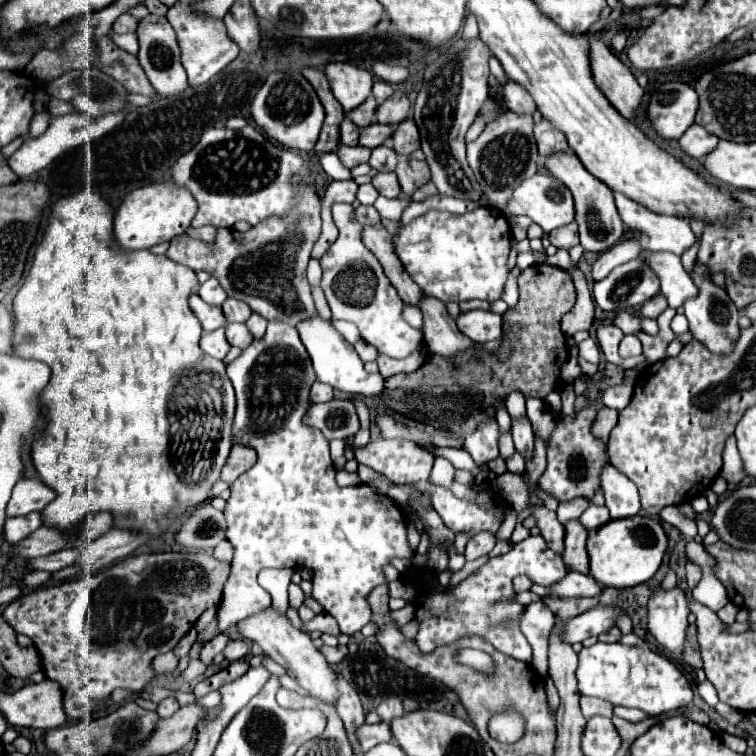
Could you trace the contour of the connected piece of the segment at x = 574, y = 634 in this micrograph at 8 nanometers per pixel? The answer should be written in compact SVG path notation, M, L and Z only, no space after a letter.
M597 606L593 610L587 610L581 616L571 618L569 622L563 624L559 636L563 642L567 644L575 644L575 642L583 642L589 636L599 636L601 632L609 630L611 626L615 626L617 616L621 614L621 608L605 608L605 606Z

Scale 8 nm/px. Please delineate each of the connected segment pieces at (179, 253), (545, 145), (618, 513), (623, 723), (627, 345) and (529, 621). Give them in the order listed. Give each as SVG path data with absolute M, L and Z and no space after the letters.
M301 190L301 202L285 222L271 218L247 232L219 228L215 242L207 244L187 234L171 240L167 258L191 270L209 272L219 280L227 296L245 302L253 312L267 322L285 322L297 326L303 320L317 316L311 288L305 278L305 268L311 258L311 248L321 236L321 200L315 190Z
M541 120L541 124L535 126L535 142L543 158L559 152L569 152L565 136L559 130L553 130L553 126L549 126L549 122L545 120Z
M611 464L605 466L601 474L601 488L605 494L605 506L609 508L613 520L631 518L639 514L641 504L637 486L629 478L623 478L623 474L617 472Z
M613 716L613 724L623 738L623 746L631 744L637 736L641 736L643 732L647 732L651 726L655 726L659 722L663 722L663 718L647 718L647 720L641 720L641 722L627 722L627 720Z
M625 334L625 338L619 344L619 354L621 356L639 356L641 354L641 342L635 334Z
M533 602L529 604L521 614L519 614L519 630L525 634L533 648L533 666L535 670L545 676L547 674L547 638L549 630L555 626L557 618L555 614L543 606L543 602Z

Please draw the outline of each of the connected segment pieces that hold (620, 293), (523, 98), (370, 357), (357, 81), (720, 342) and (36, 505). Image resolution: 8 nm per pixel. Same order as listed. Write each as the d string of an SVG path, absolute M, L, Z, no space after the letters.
M635 258L617 266L607 278L595 282L595 304L603 312L621 312L651 300L659 292L659 278L643 264L641 258Z
M507 82L507 86L503 88L503 100L505 100L507 108L515 114L533 116L533 112L535 112L533 98L529 98L529 94L525 94L525 90L521 90L515 82Z
M359 340L355 344L355 350L363 358L363 362L375 362L377 360L377 350L373 346L369 346L367 342L363 342L363 340Z
M330 62L325 66L331 90L345 112L357 108L371 96L373 76L349 62Z
M695 260L691 278L697 284L699 292L697 292L697 296L685 300L683 314L689 320L689 330L691 330L693 338L699 340L699 342L703 342L705 346L709 346L709 350L715 350L715 354L723 354L723 352L729 352L733 348L733 338L737 338L737 334L739 334L739 326L737 326L739 312L733 306L733 300L729 298L727 290L723 290L721 286L717 286L711 280L711 276L713 276L711 270L703 262Z
M21 478L21 482L17 482L17 486L13 488L13 496L7 504L7 516L25 516L35 510L39 512L53 498L55 492L39 478Z

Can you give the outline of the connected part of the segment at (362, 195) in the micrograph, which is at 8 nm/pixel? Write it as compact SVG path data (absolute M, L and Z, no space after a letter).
M363 184L357 190L357 200L361 204L373 204L377 200L377 196L379 196L379 192L373 188L373 184Z

